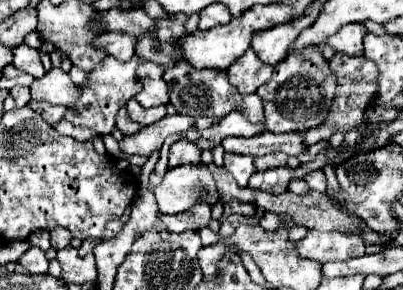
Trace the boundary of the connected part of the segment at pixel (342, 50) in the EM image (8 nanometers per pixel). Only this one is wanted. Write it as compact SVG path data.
M347 24L337 34L327 38L327 46L331 46L339 54L361 56L363 54L363 36L367 34L363 24Z

